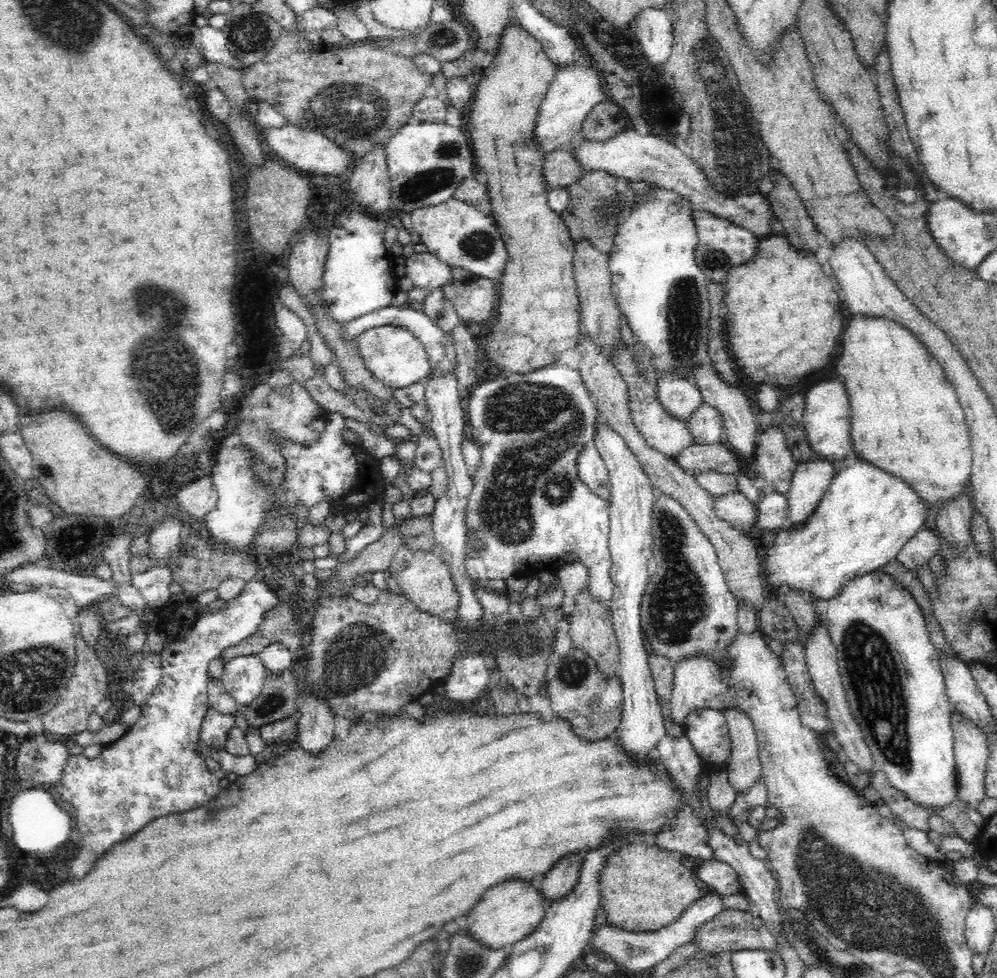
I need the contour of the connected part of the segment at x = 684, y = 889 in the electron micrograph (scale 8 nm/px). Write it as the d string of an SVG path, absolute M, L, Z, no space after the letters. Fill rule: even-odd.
M640 842L632 846L622 846L606 858L597 876L597 883L600 889L599 904L606 912L608 925L626 932L654 932L678 920L702 896L702 890L692 870L684 866L682 860L672 856L676 855L664 849L660 850L658 846L652 847Z

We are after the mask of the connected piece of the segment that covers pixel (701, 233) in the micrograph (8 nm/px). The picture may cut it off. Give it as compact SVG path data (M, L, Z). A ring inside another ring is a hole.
M696 211L692 214L698 231L698 244L696 246L696 262L708 280L724 282L731 268L752 262L760 252L760 238L740 225L720 218L706 211Z

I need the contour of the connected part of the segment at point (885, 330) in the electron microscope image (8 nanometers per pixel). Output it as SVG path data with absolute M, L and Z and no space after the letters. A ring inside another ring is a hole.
M855 314L842 332L842 352L836 360L851 406L851 436L855 454L892 471L918 489L930 508L951 499L971 478L973 452L964 409L932 349L906 325L892 317Z

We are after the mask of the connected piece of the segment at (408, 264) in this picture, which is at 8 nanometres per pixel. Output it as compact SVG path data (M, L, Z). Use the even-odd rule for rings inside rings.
M415 252L405 259L405 276L408 276L413 282L414 287L425 288L431 290L441 287L451 279L451 266L438 259L431 252Z

